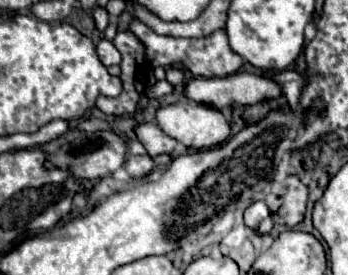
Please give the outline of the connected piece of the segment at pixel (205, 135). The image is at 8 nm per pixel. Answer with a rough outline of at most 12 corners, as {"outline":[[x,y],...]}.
{"outline":[[201,103],[157,111],[163,133],[191,149],[219,145],[231,131]]}

